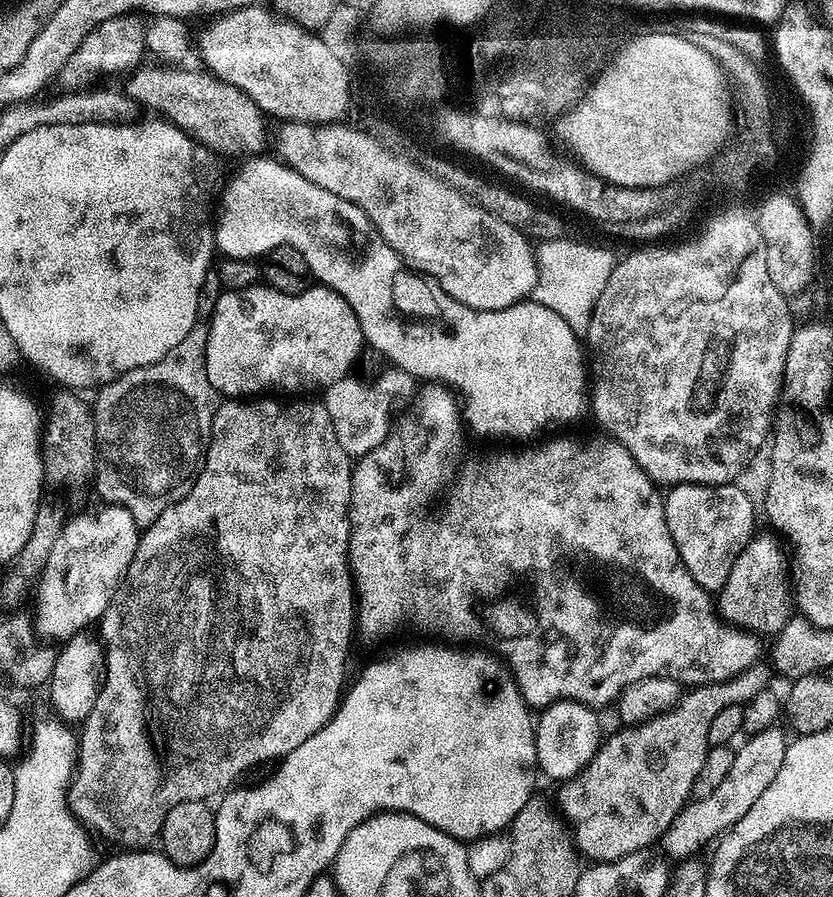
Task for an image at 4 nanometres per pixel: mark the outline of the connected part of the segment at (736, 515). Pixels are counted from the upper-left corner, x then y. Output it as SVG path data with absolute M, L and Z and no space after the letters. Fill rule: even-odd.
M735 483L677 484L664 501L670 538L674 538L674 546L678 546L678 554L694 582L709 594L719 593L724 587L734 562L757 531L757 505L755 508L751 498L736 487Z

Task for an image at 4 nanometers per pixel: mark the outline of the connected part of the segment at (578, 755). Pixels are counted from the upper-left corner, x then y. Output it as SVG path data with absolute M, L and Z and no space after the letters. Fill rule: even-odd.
M555 700L539 713L536 726L536 767L555 782L578 776L600 749L600 720L593 709L577 700Z

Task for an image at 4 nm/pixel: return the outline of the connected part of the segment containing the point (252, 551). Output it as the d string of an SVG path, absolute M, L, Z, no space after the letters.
M228 398L217 407L204 469L186 498L170 506L141 531L122 587L99 621L99 635L106 645L102 686L108 724L100 728L100 716L87 716L79 729L76 766L68 785L68 809L77 824L93 837L101 836L106 843L117 844L117 849L144 850L155 845L166 814L170 814L178 802L211 801L211 796L227 793L237 783L235 780L255 764L264 764L267 760L276 762L288 756L290 750L302 746L306 738L318 734L318 730L330 722L345 691L344 671L352 648L352 627L355 629L358 624L358 597L348 561L354 460L342 450L338 434L334 434L334 422L330 422L330 414L322 402L315 404L312 398L296 398L293 404L279 404L276 400L279 399Z

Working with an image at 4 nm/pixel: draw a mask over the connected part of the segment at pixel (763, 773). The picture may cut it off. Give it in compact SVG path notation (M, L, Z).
M767 728L762 730L762 734L748 736L745 744L736 748L734 766L730 766L730 774L726 774L726 779L719 784L718 790L714 790L712 798L693 799L685 804L672 823L671 830L665 832L662 837L662 845L664 844L665 850L676 859L676 862L695 857L699 853L696 851L710 840L715 841L725 830L735 829L746 814L746 810L750 810L750 806L754 806L754 802L762 798L762 790L766 790L770 782L774 782L786 758L790 740L789 737L784 737L782 728Z

